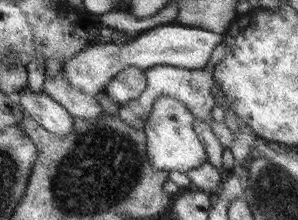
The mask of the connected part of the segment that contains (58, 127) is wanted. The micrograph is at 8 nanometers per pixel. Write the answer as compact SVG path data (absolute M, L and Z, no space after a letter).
M26 87L20 97L25 115L36 120L45 130L57 136L72 133L74 117L45 92L33 92Z

